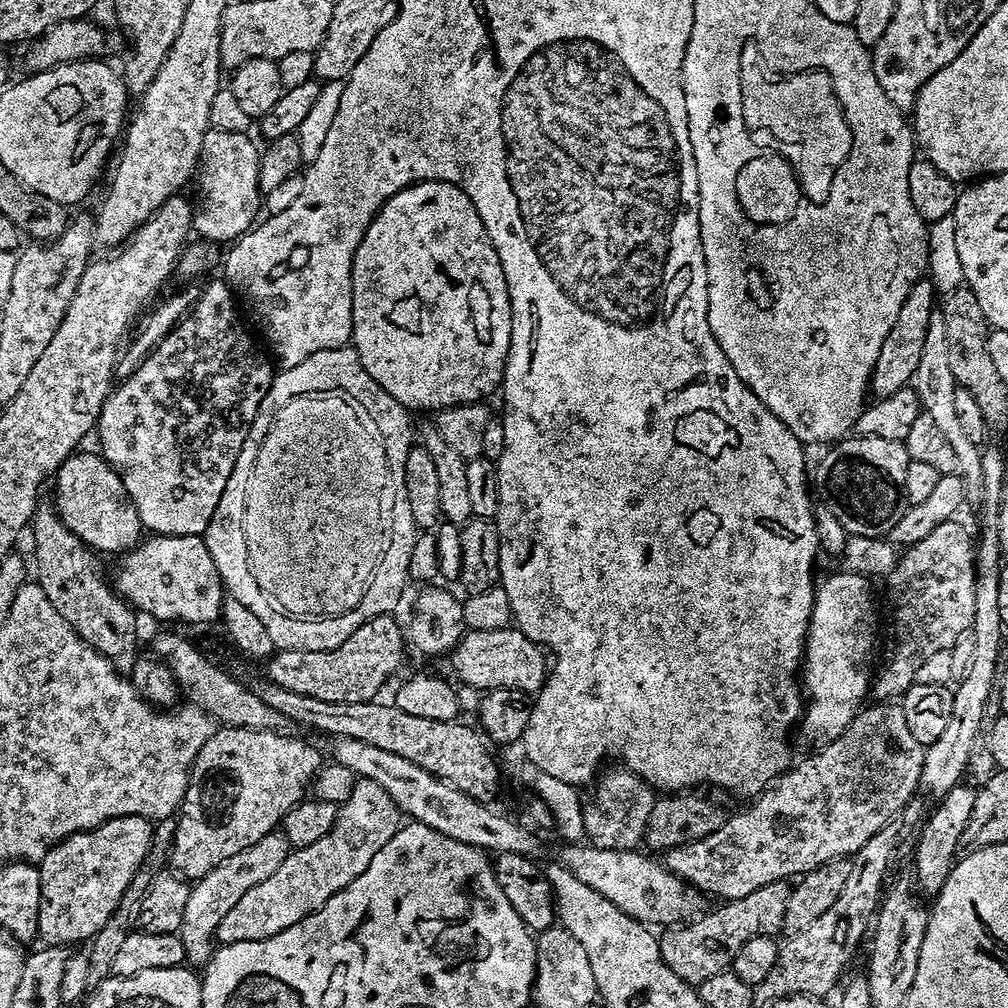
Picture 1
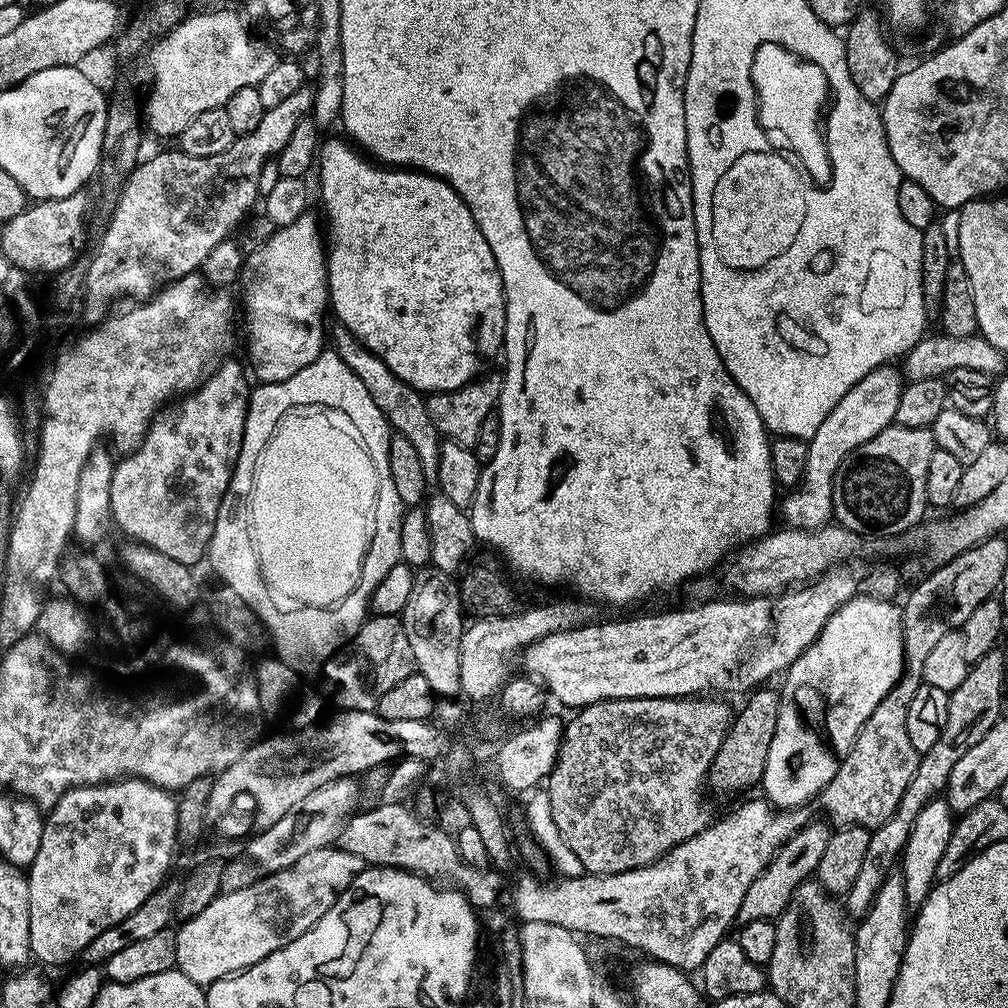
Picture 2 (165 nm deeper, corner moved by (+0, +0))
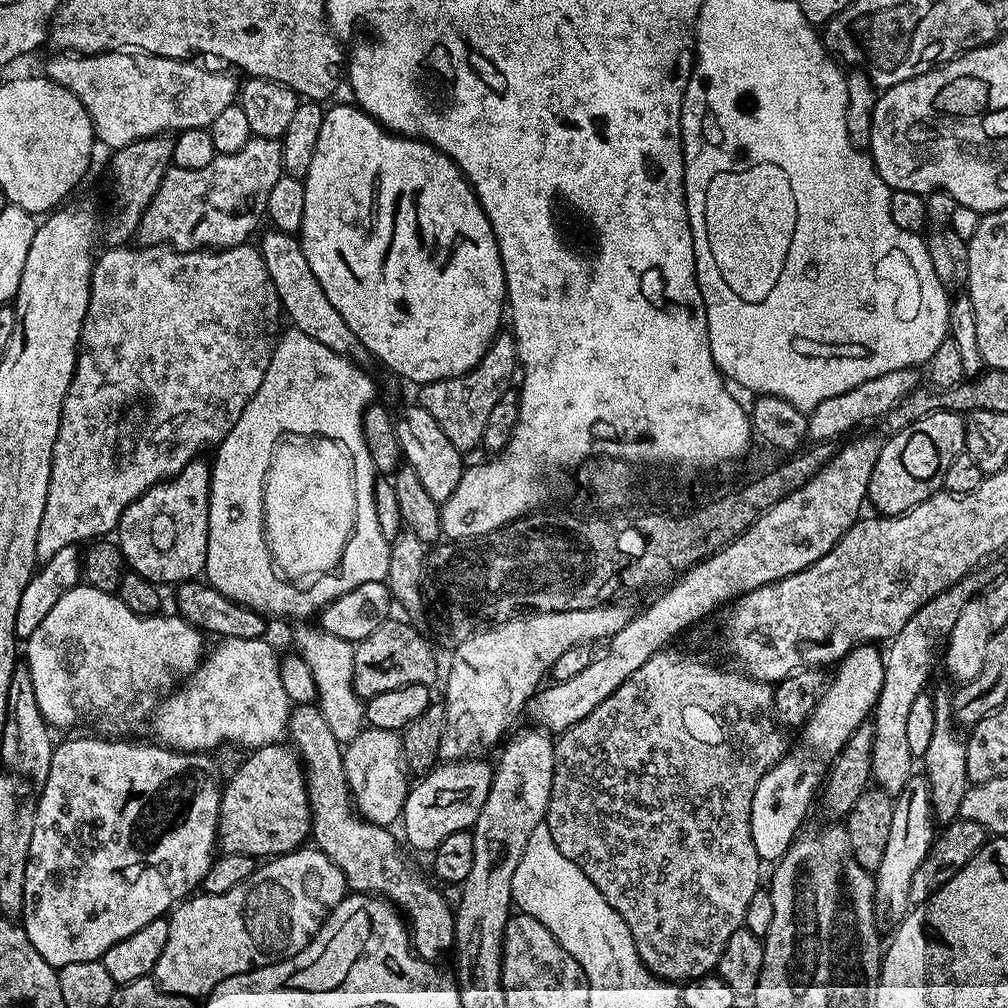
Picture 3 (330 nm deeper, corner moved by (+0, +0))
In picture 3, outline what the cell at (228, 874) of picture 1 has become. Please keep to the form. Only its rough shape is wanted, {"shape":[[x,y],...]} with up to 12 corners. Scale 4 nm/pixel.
{"shape":[[365,727],[344,748],[363,819],[392,826],[410,787],[401,733]]}

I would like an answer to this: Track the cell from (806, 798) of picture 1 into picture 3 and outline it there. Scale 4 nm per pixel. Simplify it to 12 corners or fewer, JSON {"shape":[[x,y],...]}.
{"shape":[[971,572],[926,602],[883,649],[872,778],[899,794],[914,775],[906,721],[954,621],[990,583]]}

